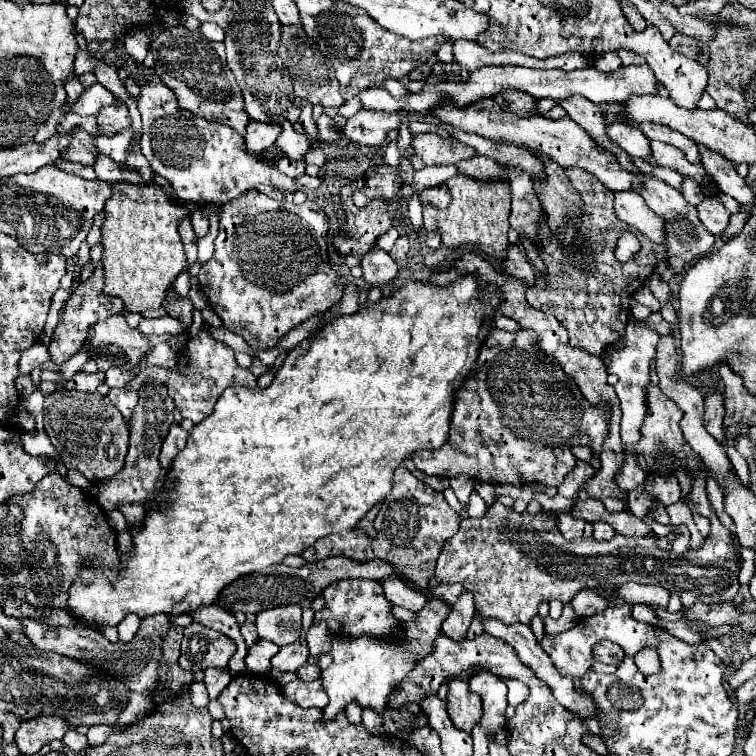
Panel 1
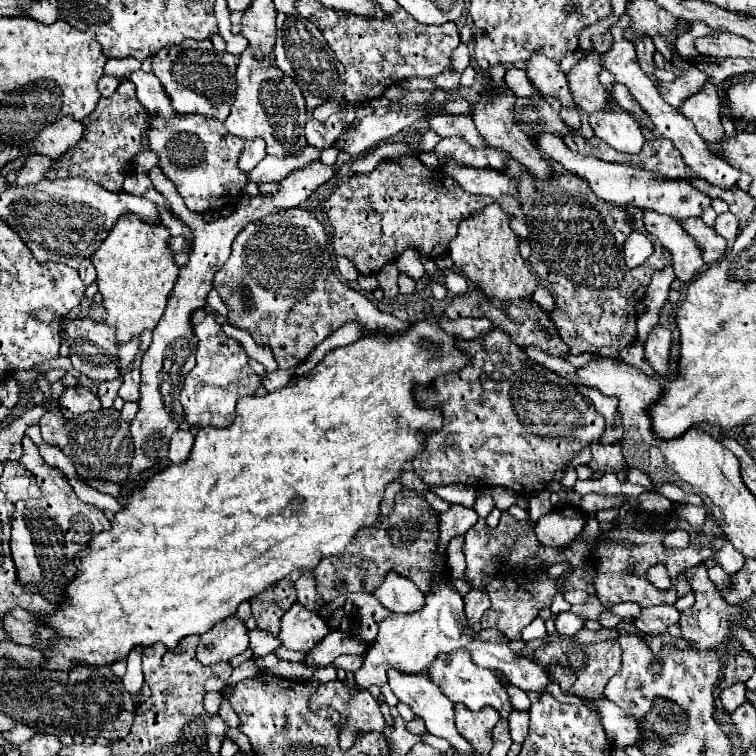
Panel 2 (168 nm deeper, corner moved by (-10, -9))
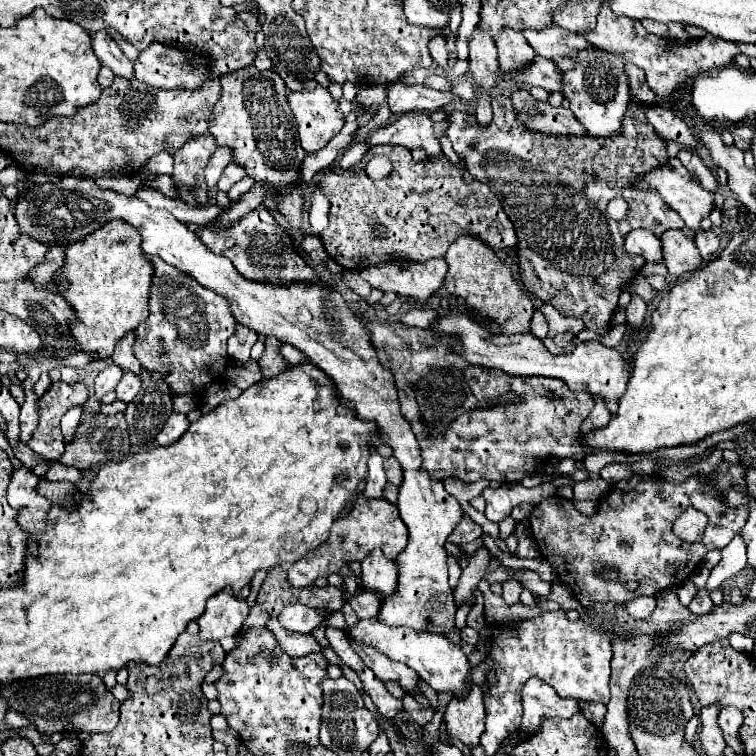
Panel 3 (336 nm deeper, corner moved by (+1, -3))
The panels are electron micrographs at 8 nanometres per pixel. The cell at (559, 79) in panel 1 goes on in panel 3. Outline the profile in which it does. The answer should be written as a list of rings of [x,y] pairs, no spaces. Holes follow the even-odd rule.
[[[608,1],[602,3],[600,13],[598,13],[598,25],[592,33],[586,35],[586,39],[592,45],[600,45],[600,49],[608,49],[608,53],[620,53],[620,57],[624,57],[624,61],[630,61],[630,63],[642,67],[646,71],[646,81],[648,81],[650,89],[660,99],[672,99],[674,95],[684,91],[684,85],[690,79],[694,79],[702,71],[708,73],[710,69],[728,65],[740,53],[734,43],[716,41],[716,37],[710,37],[709,42],[704,36],[693,46],[664,41],[662,37],[648,33],[640,21],[612,13]]]

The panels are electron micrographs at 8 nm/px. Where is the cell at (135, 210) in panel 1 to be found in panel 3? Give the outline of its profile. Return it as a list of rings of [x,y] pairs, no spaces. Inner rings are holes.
[[[110,221],[96,233],[76,241],[66,249],[66,267],[62,269],[62,277],[70,281],[70,287],[62,293],[64,299],[76,311],[76,323],[72,325],[72,335],[78,341],[82,351],[94,351],[100,359],[110,357],[116,343],[124,333],[136,329],[148,317],[148,297],[152,287],[152,261],[144,257],[140,233],[132,229],[132,225],[124,225],[124,221]]]

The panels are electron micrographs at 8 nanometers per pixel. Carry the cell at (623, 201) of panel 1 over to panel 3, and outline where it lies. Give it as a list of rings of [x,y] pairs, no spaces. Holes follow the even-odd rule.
[[[668,229],[662,233],[660,239],[664,251],[664,265],[668,267],[670,275],[680,277],[682,273],[690,273],[700,267],[702,257],[696,249],[696,243],[682,229]]]

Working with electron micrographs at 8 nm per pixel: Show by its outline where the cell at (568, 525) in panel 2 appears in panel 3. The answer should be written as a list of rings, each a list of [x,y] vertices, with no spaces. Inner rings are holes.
[[[726,461],[720,463],[712,475],[712,485],[712,489],[702,491],[694,477],[680,485],[672,485],[660,475],[632,475],[630,479],[616,483],[616,489],[612,489],[622,491],[622,503],[618,495],[610,495],[608,513],[600,511],[594,517],[586,517],[570,499],[554,495],[538,503],[528,521],[542,557],[556,569],[560,579],[574,591],[576,599],[584,607],[596,603],[620,605],[636,599],[638,595],[656,595],[666,587],[680,587],[708,551],[722,549],[740,531],[740,527],[746,523],[748,509],[728,509],[718,493],[728,489],[728,485],[740,485],[742,491],[746,491],[742,465],[730,465]],[[686,507],[704,511],[710,519],[700,543],[686,543],[672,533],[674,521]],[[604,565],[612,565],[620,571],[618,581],[608,583],[596,575],[598,567]],[[624,581],[638,581],[642,585],[636,591],[628,591]]]

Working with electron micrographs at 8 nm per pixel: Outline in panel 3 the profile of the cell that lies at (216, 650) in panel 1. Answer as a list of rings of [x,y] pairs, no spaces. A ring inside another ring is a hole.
[[[224,589],[208,601],[206,611],[198,619],[200,639],[220,641],[224,637],[234,637],[240,631],[248,611],[250,607],[246,601],[238,601],[230,589]]]

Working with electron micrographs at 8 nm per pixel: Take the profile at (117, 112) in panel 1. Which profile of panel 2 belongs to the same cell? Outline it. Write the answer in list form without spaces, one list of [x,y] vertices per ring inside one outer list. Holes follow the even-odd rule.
[[[123,81],[111,97],[101,97],[97,109],[85,119],[85,133],[79,143],[71,147],[71,151],[57,157],[45,177],[53,181],[85,175],[109,191],[121,192],[125,175],[133,170],[129,161],[141,153],[141,137],[149,127],[151,117],[147,109],[137,101],[135,85],[131,81]]]

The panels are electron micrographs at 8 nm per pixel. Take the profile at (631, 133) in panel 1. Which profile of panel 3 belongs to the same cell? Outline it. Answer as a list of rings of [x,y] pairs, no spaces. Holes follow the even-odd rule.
[[[598,47],[580,51],[574,61],[576,67],[564,73],[564,97],[570,101],[572,113],[592,137],[618,135],[622,129],[624,111],[630,103],[630,89],[628,77],[624,73],[624,63],[616,55],[600,51]]]

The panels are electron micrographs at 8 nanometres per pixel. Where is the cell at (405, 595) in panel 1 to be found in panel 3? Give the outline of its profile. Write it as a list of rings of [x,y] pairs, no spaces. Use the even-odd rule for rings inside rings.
[[[374,549],[362,561],[362,581],[366,591],[374,593],[380,601],[392,597],[392,593],[396,593],[396,581],[398,581],[396,563],[386,559],[380,549]]]

